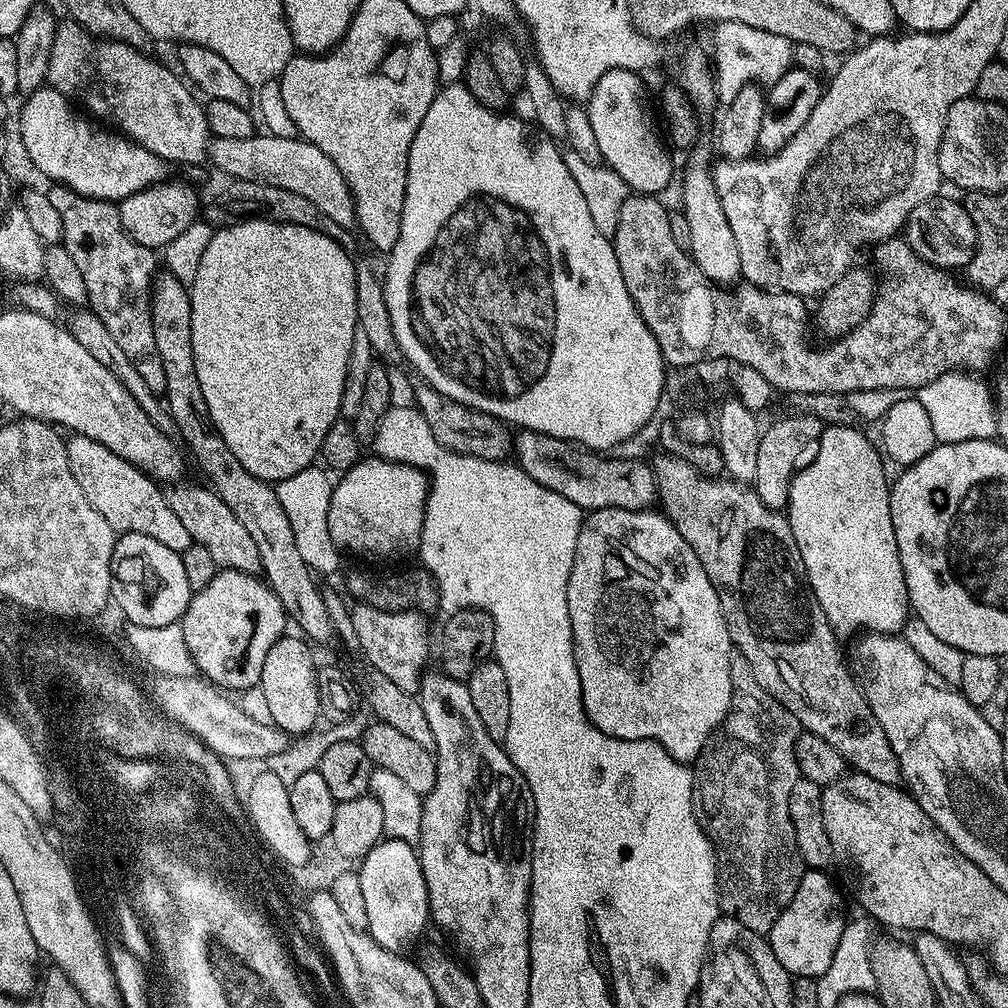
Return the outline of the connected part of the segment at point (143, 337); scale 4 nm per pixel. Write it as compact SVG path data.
M52 186L49 189L46 192L48 202L57 212L61 222L62 247L68 252L80 276L84 295L87 296L87 307L94 314L98 314L98 318L102 318L102 326L106 326L106 330L118 344L118 349L122 350L122 354L136 368L144 387L152 394L160 394L163 390L161 368L157 364L157 356L154 355L145 309L145 289L148 285L149 271L157 260L153 249L143 248L141 244L136 244L125 235L120 228L118 208L115 203L91 200L87 196L79 196L60 186Z

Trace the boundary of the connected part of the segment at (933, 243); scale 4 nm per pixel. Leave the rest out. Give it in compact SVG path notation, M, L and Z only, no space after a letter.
M937 194L932 199L922 202L918 210L908 216L908 222L902 229L903 237L916 255L927 264L945 270L967 269L968 263L976 253L976 231L974 222L970 222L970 214L959 199L951 200L945 194Z

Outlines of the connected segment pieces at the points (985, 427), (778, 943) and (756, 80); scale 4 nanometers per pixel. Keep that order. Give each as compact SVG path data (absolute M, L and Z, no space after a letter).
M957 370L942 374L934 382L919 389L919 402L929 415L933 434L939 443L990 440L997 435L995 432L998 409L994 403L994 392L989 385L987 388L980 379L979 375Z
M807 869L801 876L798 890L795 891L794 898L784 908L779 915L778 921L768 933L768 941L771 949L774 950L775 957L789 975L793 977L808 977L817 979L829 969L833 962L834 951L838 948L841 934L844 932L846 917L842 912L844 904L842 898L834 886L833 882L821 869Z
M717 23L716 37L712 40L710 67L716 82L716 98L721 105L734 102L739 91L748 85L771 86L790 72L793 44L786 38L766 34L741 24Z

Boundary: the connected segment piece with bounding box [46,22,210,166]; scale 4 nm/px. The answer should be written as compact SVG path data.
M61 23L56 29L56 37L50 50L47 87L63 95L73 105L81 104L85 108L83 109L85 113L93 112L98 119L105 120L100 122L109 129L115 130L134 144L140 144L158 159L169 161L173 165L203 165L210 139L205 109L196 108L195 102L188 100L189 93L185 85L167 66L160 62L154 64L140 53L133 51L136 50L129 45L97 40L88 36L76 25Z

